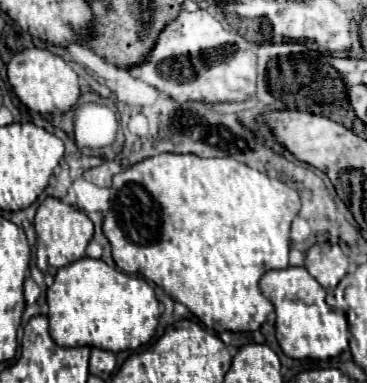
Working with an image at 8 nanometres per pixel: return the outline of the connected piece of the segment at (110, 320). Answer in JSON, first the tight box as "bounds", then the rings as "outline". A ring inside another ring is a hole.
{"bounds":[46,258,160,352],"outline":[[[80,258],[68,266],[58,268],[54,276],[54,284],[46,292],[46,298],[50,308],[48,312],[50,336],[58,346],[66,346],[66,348],[90,346],[110,352],[136,350],[150,342],[160,318],[160,304],[156,300],[154,288],[144,278],[124,274],[116,268],[110,268],[104,260],[94,260],[94,258]]]}

